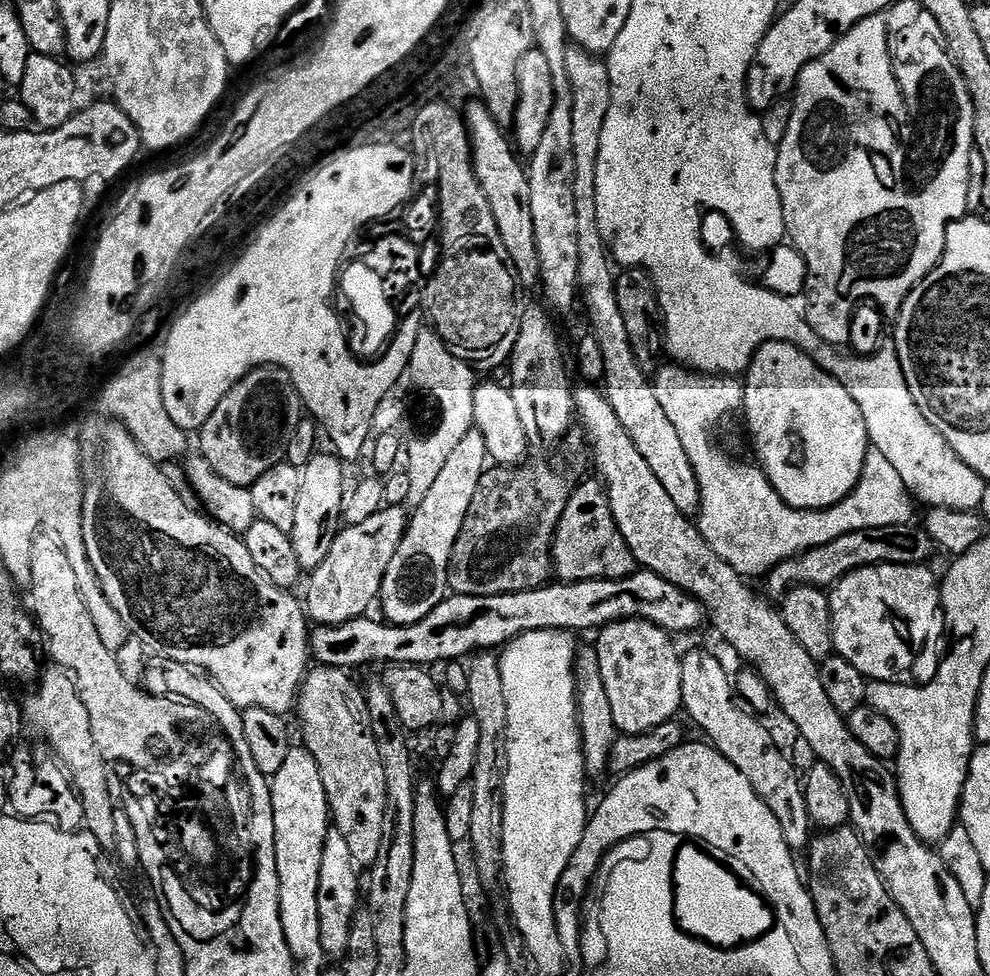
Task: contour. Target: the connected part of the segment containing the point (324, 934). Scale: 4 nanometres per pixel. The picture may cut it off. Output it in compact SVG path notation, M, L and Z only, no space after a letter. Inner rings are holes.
M335 830L329 831L322 850L322 874L318 874L318 922L320 937L325 957L342 958L350 942L352 919L356 916L358 905L362 900L362 880L358 877L358 869L350 858L350 846L346 846L346 838Z

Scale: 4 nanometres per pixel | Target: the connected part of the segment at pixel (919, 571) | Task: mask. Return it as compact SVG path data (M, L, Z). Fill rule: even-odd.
M878 564L874 568L860 568L856 572L852 572L848 576L843 576L840 581L831 589L829 595L830 614L832 615L832 632L833 632L833 646L835 655L850 662L855 670L869 681L886 680L889 682L895 681L903 672L908 672L916 664L916 659L920 656L920 651L924 648L924 643L928 640L928 635L932 632L932 627L935 626L936 620L938 624L938 613L941 611L940 606L940 584L938 583L938 576L931 572L931 567L921 566L919 564Z

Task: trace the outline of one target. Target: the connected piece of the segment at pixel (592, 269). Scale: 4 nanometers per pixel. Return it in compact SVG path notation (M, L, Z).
M569 47L564 53L564 69L568 75L568 85L572 88L572 105L574 106L574 208L577 215L578 229L578 278L579 291L582 293L582 304L588 307L588 320L592 323L591 335L595 336L598 346L602 346L602 359L605 360L603 391L606 393L610 406L614 406L614 414L618 414L618 422L622 422L624 432L638 446L638 454L646 458L650 470L662 482L666 494L674 501L674 506L685 514L696 514L700 510L700 487L694 474L694 466L690 462L688 452L682 450L682 438L678 438L678 430L674 430L674 422L666 418L666 410L658 402L653 381L639 369L635 361L634 350L631 349L629 335L626 332L622 313L618 308L618 299L615 298L616 279L613 261L610 259L610 249L604 243L597 218L597 166L598 146L602 146L602 126L606 122L606 110L610 110L610 78L608 65L599 55L587 52L585 48Z

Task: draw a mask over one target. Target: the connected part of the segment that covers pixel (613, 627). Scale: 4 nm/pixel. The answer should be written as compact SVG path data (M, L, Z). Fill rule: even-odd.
M618 620L615 624L608 624L605 628L599 629L598 635L600 636L594 641L594 647L598 654L598 662L602 670L602 682L606 684L606 698L610 698L610 710L614 714L614 722L616 723L617 733L626 736L641 736L643 732L654 730L658 726L662 726L666 721L673 719L682 708L682 666L680 665L682 656L676 648L672 645L673 637L664 629L654 626L648 620Z

